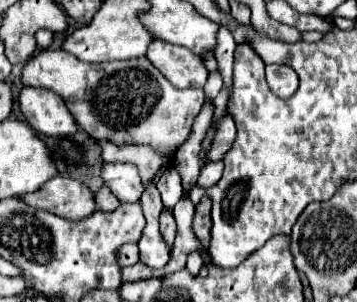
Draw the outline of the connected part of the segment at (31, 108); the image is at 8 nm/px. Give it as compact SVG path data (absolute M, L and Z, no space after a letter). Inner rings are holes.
M23 87L19 93L19 109L37 133L65 137L77 131L77 123L63 99L49 89Z

